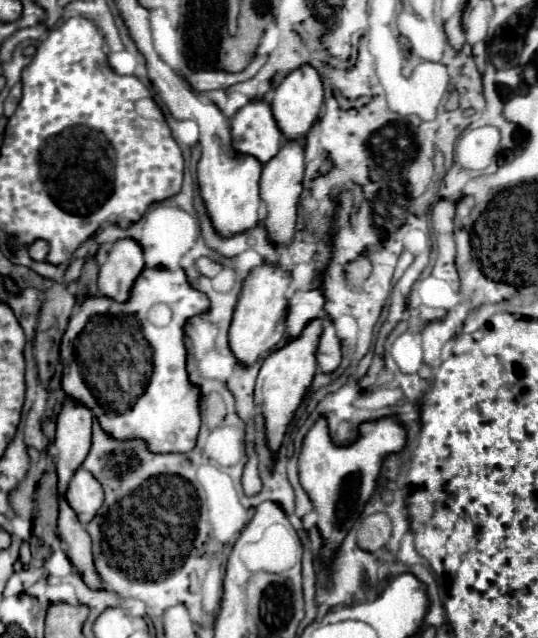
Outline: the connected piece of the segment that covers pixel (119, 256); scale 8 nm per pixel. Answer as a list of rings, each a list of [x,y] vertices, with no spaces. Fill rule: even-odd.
[[[135,239],[115,241],[107,261],[99,269],[99,293],[115,301],[127,301],[129,289],[143,267],[143,249]]]

